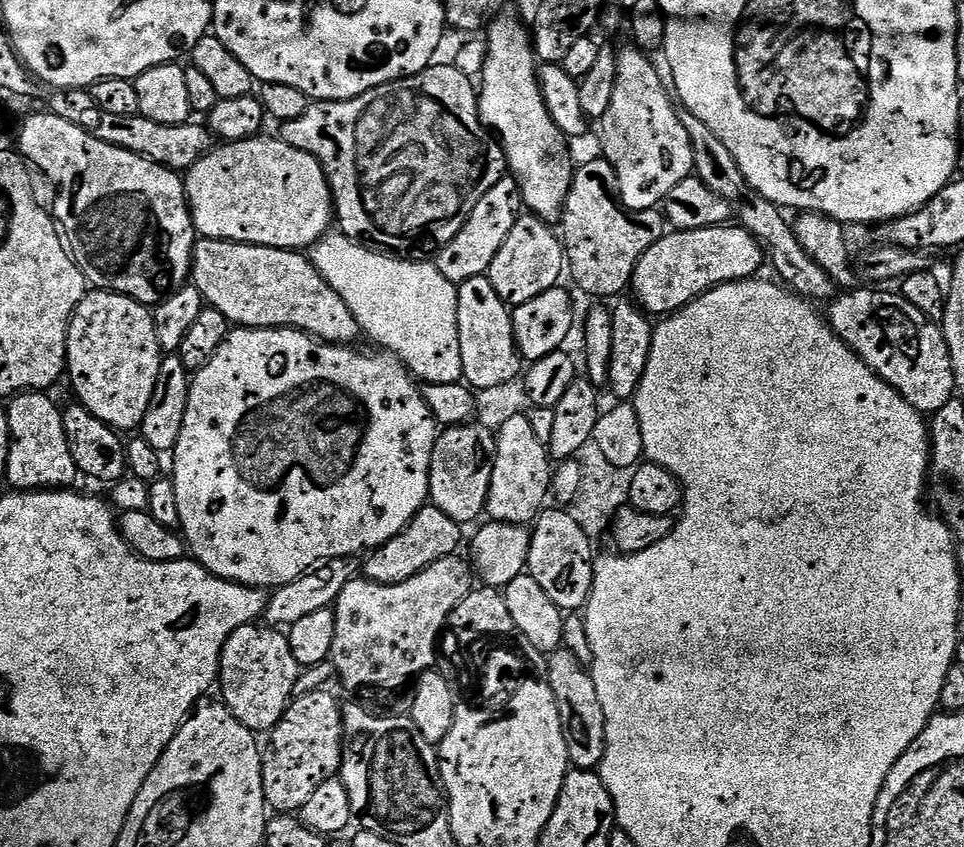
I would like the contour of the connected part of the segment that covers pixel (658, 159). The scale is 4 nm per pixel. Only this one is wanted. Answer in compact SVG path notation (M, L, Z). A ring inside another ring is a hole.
M627 47L619 49L616 58L617 74L613 94L606 112L598 120L600 148L604 151L601 152L603 159L610 162L614 174L618 178L621 202L632 212L644 212L648 208L663 205L670 190L674 190L674 186L678 186L678 182L693 175L694 154L690 146L690 134L686 134L686 126L682 126L677 105L666 84L666 89L664 89L663 82L655 76L656 68L648 61L651 59L639 48Z

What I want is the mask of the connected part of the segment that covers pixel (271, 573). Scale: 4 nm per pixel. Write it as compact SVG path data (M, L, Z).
M233 327L206 366L195 369L188 385L182 434L178 434L178 442L170 453L170 479L178 497L179 531L196 563L206 571L221 576L223 580L245 584L248 588L275 590L294 582L321 561L342 559L344 556L359 557L363 548L380 548L397 536L412 521L414 514L429 503L430 458L436 445L438 423L427 408L423 391L397 356L383 350L364 353L354 349L352 346L324 343L296 328Z

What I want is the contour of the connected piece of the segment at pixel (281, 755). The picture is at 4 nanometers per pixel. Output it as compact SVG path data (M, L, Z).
M328 692L299 696L289 703L283 718L272 727L268 745L265 743L262 748L264 803L276 814L299 813L306 798L340 771L344 743L341 701L336 701Z

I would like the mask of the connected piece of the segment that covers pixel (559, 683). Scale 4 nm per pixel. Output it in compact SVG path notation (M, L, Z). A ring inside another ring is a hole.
M563 646L556 652L547 653L546 660L546 679L558 702L558 714L562 718L562 738L566 738L569 765L576 770L599 769L606 750L606 726L602 702L598 702L598 690L594 690L591 671Z

